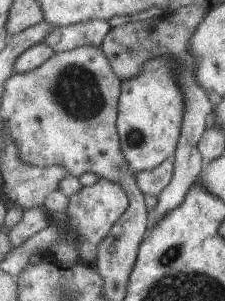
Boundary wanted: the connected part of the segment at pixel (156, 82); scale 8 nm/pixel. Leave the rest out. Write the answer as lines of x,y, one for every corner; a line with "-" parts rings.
156,60
150,62
136,80
124,82
122,88
124,92
120,98
118,130
120,130
122,152
136,180
138,174
160,168
166,160
174,158
178,152
180,136
184,130
186,98
174,78
174,70
176,66
170,60

